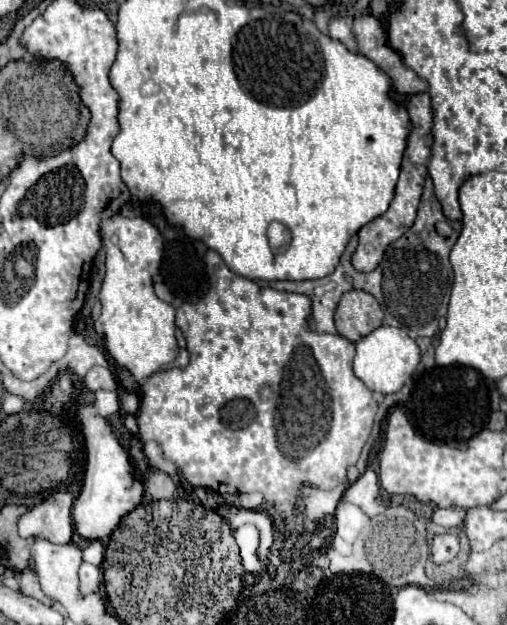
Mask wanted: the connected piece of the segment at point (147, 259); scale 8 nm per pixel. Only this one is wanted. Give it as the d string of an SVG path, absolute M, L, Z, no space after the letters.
M115 215L101 223L101 237L107 249L107 261L99 293L103 309L95 321L95 331L105 337L105 347L115 363L129 369L137 383L143 383L179 353L175 307L161 301L153 291L153 275L159 271L163 259L163 235L143 217Z

